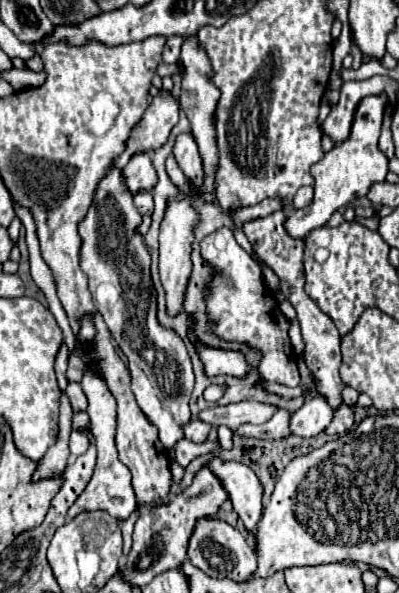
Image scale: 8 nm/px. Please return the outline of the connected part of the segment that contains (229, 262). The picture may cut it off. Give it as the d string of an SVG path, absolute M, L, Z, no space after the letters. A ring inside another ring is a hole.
M221 228L209 234L201 242L203 258L221 270L221 276L213 278L211 294L207 296L207 312L211 320L215 320L215 332L225 340L247 342L261 350L263 360L259 364L259 372L263 380L277 382L289 388L301 384L299 374L289 374L289 326L290 321L279 310L277 301L271 295L262 279L259 264L237 244L233 230Z

